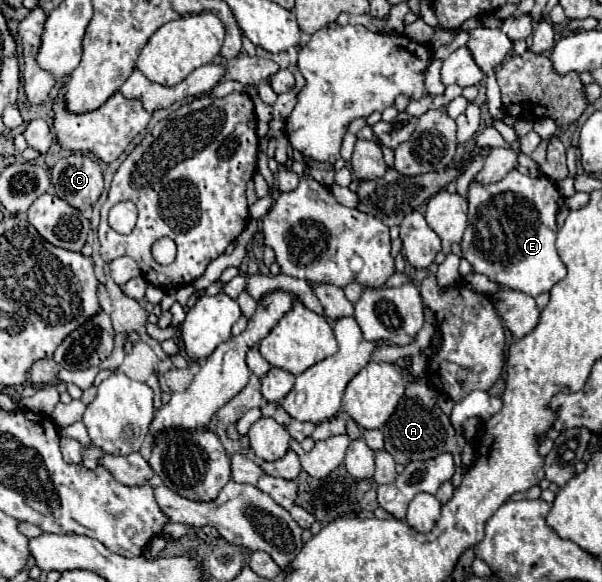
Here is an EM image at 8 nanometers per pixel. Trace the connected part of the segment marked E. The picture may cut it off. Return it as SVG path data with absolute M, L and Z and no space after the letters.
M513 169L503 181L493 185L469 185L469 225L461 249L473 273L489 277L493 283L537 297L565 277L565 265L555 251L557 211L563 197L547 177L529 177Z

